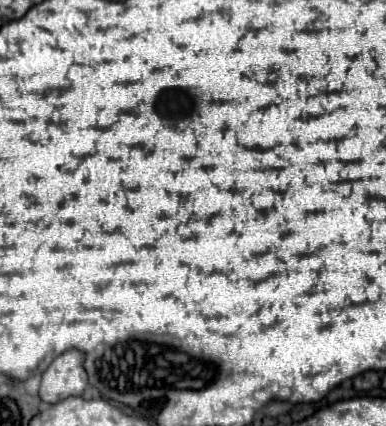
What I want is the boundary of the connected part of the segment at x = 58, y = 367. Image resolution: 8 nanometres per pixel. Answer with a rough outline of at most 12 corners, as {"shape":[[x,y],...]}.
{"shape":[[67,350],[43,372],[39,396],[81,396],[83,354]]}

